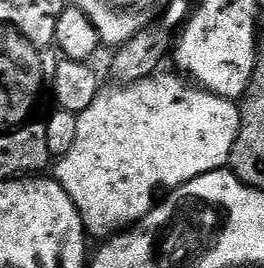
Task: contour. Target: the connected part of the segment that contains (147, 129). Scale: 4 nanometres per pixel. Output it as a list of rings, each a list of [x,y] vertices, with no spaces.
[[[158,71],[152,77],[139,79],[138,82],[131,82],[130,85],[117,85],[111,88],[113,90],[102,88],[91,105],[82,113],[77,114],[75,141],[71,151],[64,153],[56,162],[57,173],[55,172],[55,180],[63,187],[63,191],[77,208],[77,213],[81,216],[81,224],[85,226],[90,234],[102,233],[102,238],[108,239],[136,225],[142,217],[150,216],[154,212],[155,202],[161,195],[157,193],[163,192],[164,189],[166,191],[180,189],[182,185],[187,184],[188,181],[197,178],[199,175],[215,173],[224,170],[228,166],[229,156],[241,126],[240,108],[234,102],[228,101],[226,97],[208,93],[206,89],[190,83],[184,76],[176,75],[177,77],[172,77],[171,74],[165,72]]]

